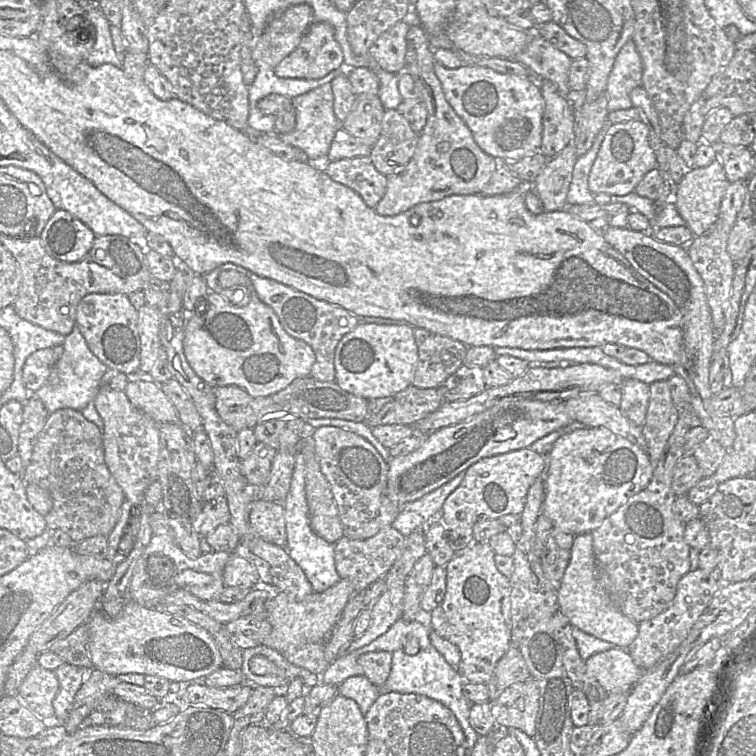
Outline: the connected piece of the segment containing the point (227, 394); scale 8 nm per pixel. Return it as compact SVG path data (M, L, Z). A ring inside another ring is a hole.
M311 375L297 378L287 387L269 396L254 398L237 386L214 387L216 410L221 419L235 431L253 429L265 418L286 415L304 420L335 418L353 422L364 422L368 400L343 390L336 381L325 382Z

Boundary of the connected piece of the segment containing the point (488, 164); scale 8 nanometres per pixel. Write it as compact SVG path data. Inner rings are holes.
M411 3L402 21L409 25L404 71L411 75L419 99L426 106L427 122L419 134L416 151L406 169L400 174L387 177L386 192L374 208L381 216L395 216L419 203L437 201L451 195L480 194L500 165L500 161L478 146L468 126L447 102L434 72L435 60L429 35L420 25L415 11L411 10Z

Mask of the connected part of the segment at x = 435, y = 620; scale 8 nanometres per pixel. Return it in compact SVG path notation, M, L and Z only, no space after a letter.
M473 542L446 564L446 592L443 601L430 612L431 629L458 647L461 659L456 668L465 682L487 684L498 661L511 643L511 585L510 579L496 567L496 553L488 542Z

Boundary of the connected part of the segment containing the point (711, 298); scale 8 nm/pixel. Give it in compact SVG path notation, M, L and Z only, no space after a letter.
M747 180L729 183L720 206L720 212L714 225L702 235L694 237L687 245L688 255L705 285L707 301L711 310L713 326L721 332L727 320L727 307L730 302L734 278L734 261L727 251L729 234L743 206Z

